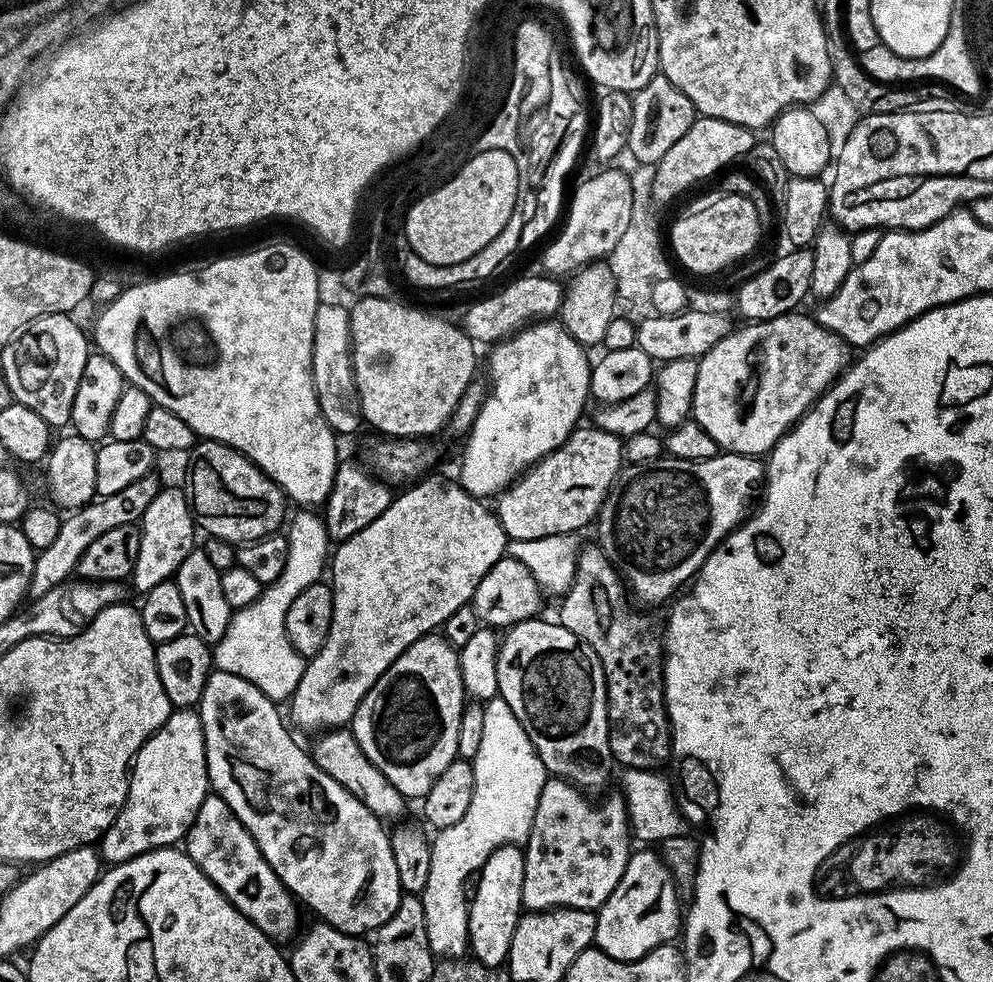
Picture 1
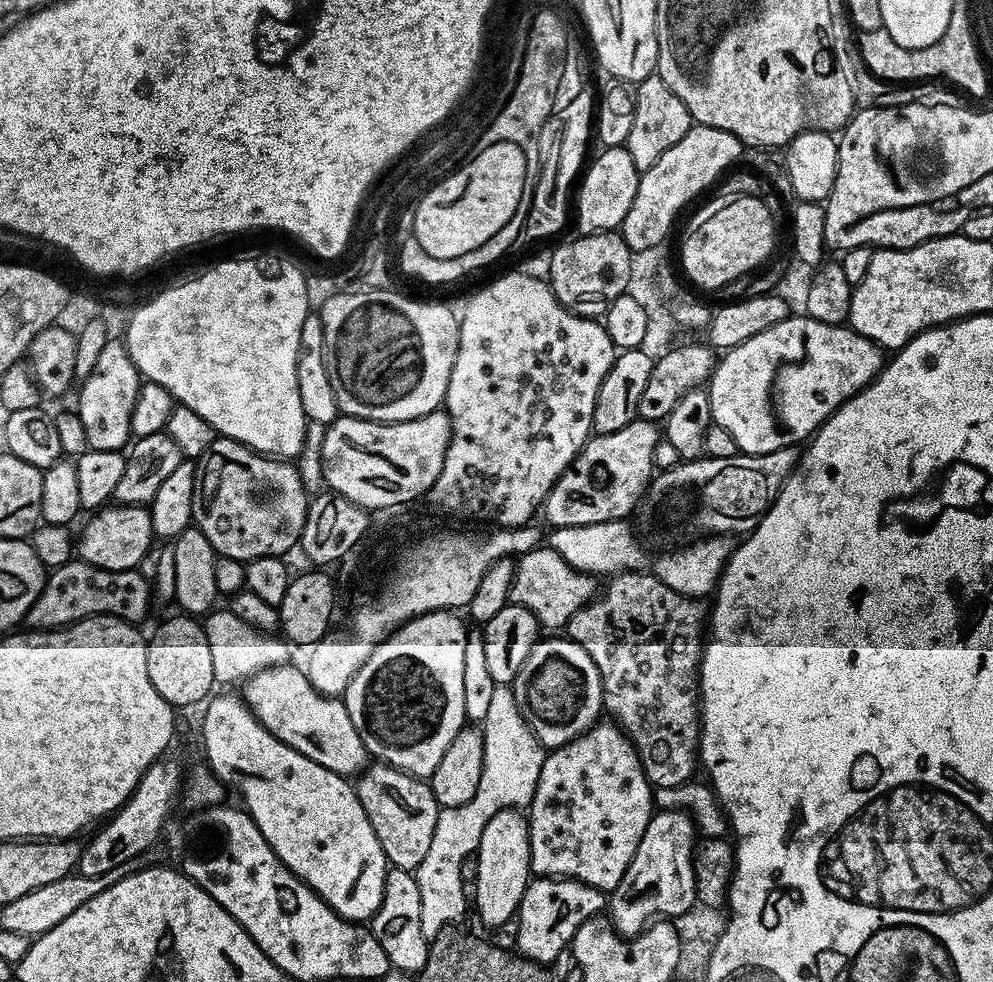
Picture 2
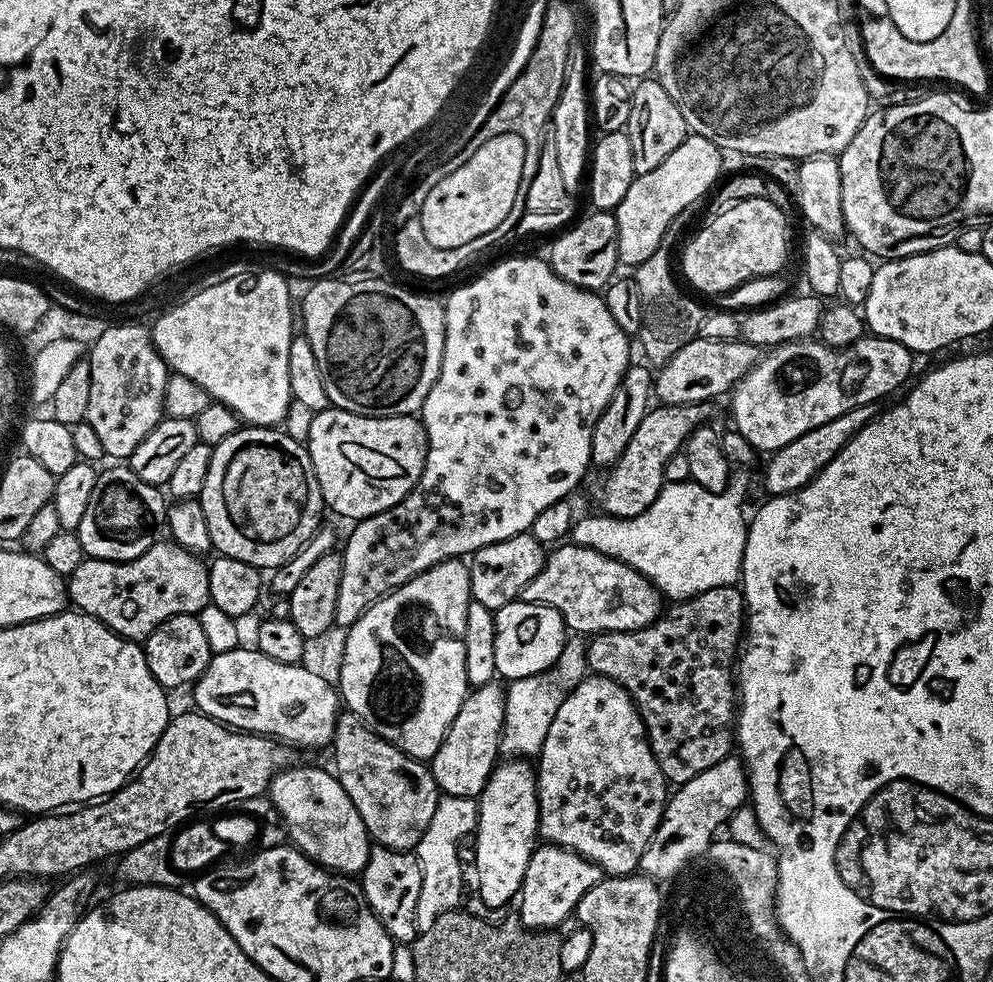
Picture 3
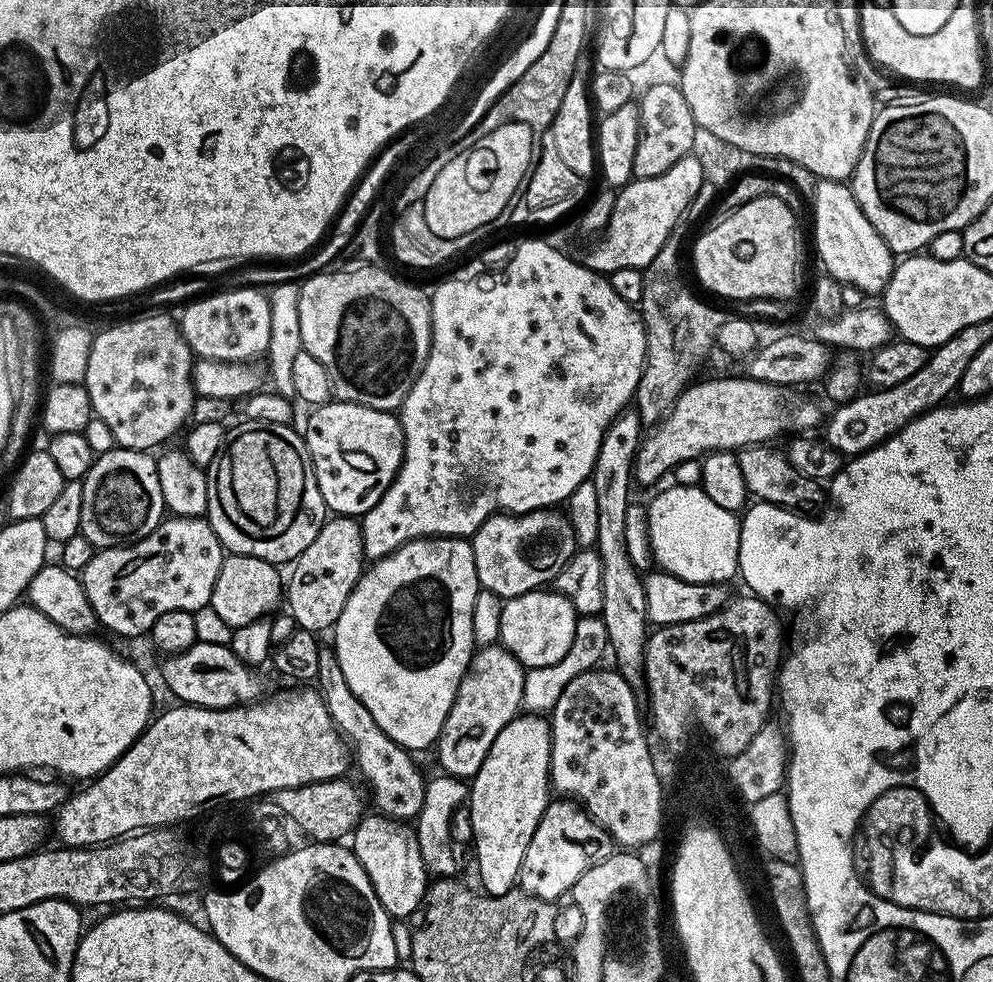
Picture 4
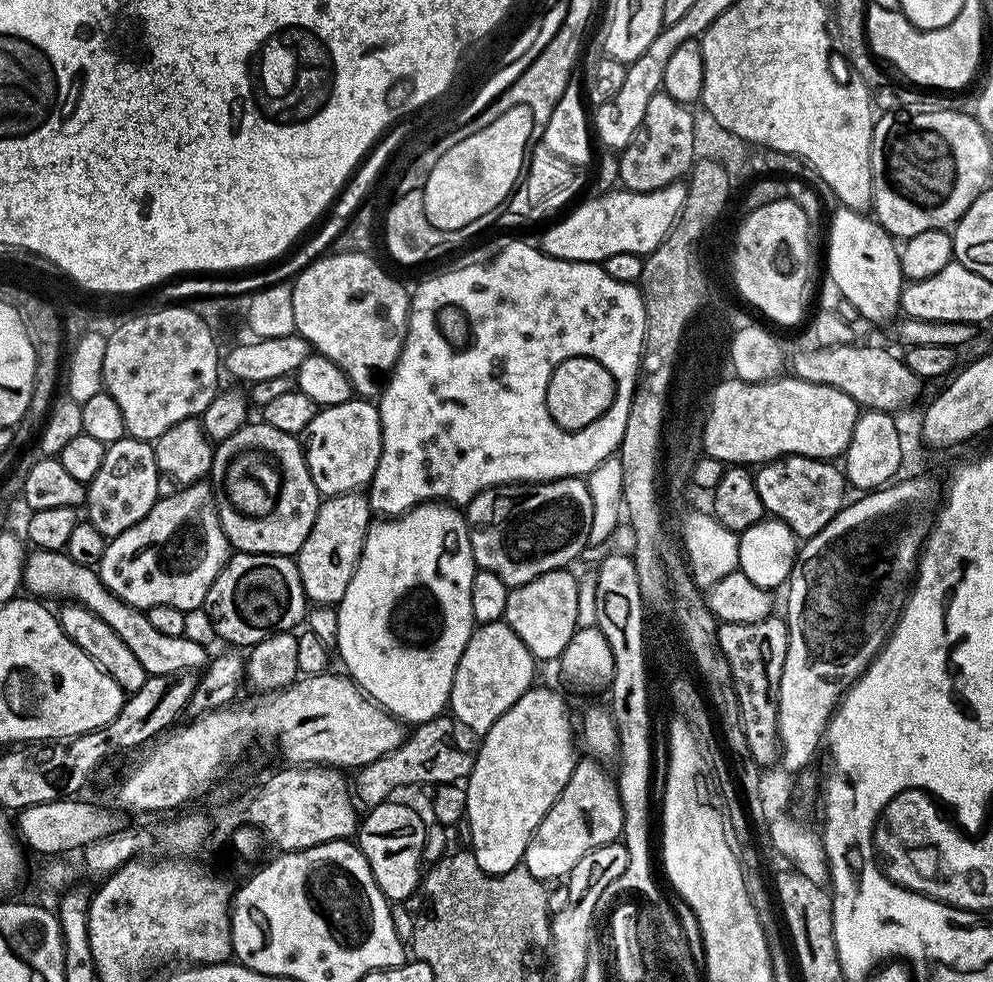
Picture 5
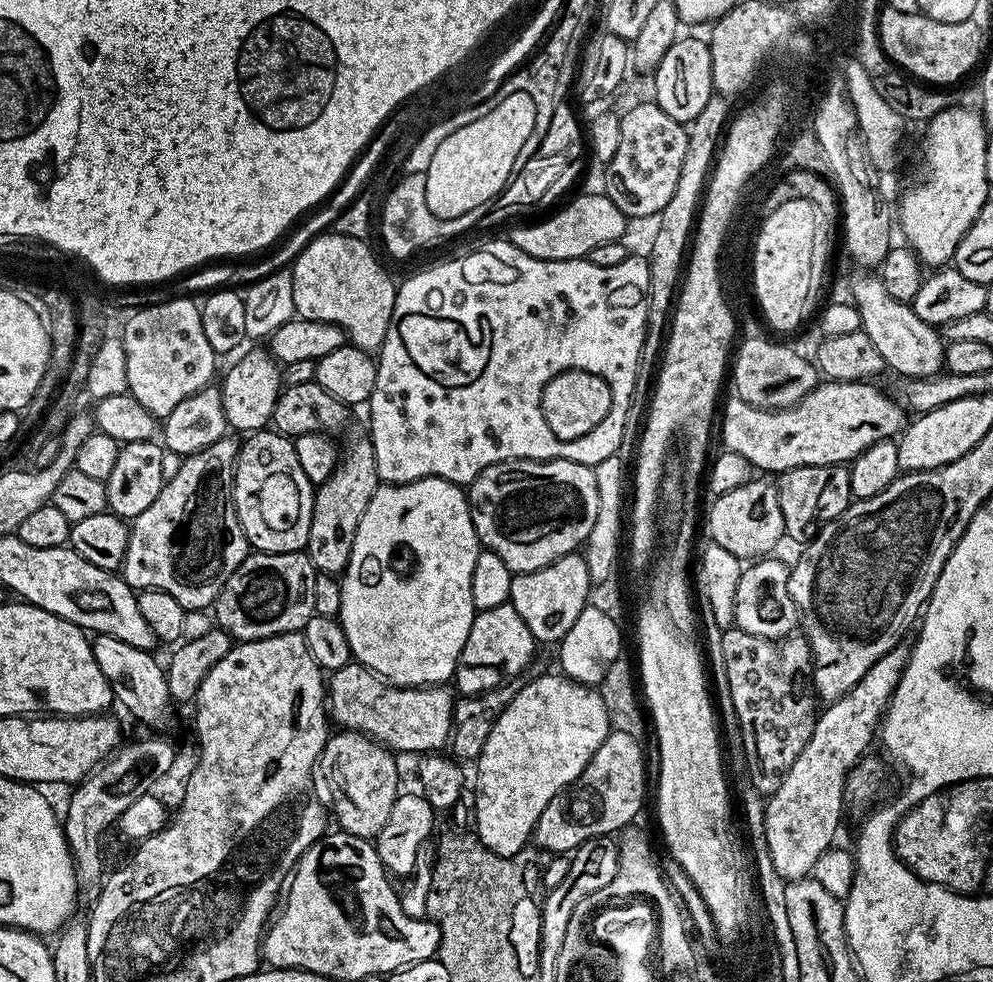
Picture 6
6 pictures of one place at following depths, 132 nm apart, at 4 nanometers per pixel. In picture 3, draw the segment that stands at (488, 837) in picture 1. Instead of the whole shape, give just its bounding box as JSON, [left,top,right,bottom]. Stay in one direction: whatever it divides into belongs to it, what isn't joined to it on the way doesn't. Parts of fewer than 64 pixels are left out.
[414,635,589,933]

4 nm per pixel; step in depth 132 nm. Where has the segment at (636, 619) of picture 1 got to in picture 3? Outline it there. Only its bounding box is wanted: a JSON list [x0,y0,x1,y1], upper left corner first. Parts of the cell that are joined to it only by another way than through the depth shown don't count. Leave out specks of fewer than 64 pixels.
[587,584,746,786]

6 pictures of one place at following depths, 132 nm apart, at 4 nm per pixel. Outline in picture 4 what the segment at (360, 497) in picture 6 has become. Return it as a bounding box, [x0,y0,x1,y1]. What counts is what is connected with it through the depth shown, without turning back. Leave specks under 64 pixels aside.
[286,515,365,634]

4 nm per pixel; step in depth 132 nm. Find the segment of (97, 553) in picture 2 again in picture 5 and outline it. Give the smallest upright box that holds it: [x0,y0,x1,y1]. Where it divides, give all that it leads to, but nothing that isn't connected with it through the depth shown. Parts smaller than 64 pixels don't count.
[87,438,162,538]

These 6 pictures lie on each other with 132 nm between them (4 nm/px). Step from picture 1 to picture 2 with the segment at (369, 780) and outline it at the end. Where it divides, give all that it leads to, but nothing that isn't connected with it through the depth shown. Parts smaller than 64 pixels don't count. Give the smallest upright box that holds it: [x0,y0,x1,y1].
[242,663,370,777]

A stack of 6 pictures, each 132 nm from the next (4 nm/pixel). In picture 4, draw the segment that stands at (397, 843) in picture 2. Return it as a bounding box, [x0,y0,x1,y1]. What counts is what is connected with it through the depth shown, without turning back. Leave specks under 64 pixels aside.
[315,646,426,821]

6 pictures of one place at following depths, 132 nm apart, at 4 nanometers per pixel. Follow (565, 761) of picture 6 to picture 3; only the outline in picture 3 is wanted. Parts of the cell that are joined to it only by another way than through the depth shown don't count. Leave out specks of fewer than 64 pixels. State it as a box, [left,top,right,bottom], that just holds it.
[474,758,540,908]

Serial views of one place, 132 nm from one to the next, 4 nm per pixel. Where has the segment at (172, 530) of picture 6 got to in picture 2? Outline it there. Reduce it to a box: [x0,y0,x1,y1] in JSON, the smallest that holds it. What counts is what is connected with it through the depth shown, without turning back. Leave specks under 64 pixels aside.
[23,558,150,634]

